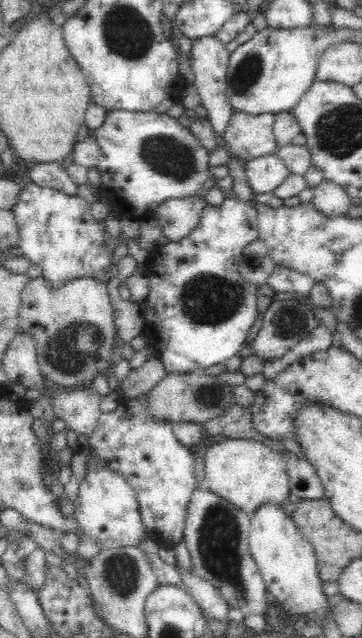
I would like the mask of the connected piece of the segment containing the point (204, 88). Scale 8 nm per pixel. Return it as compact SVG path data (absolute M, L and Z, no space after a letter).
M203 35L191 40L191 49L187 58L189 58L191 70L194 73L193 85L196 86L198 94L202 98L203 107L207 109L207 117L216 137L224 140L226 127L228 127L233 114L233 109L227 99L225 84L229 52L225 43L222 43L215 35Z

